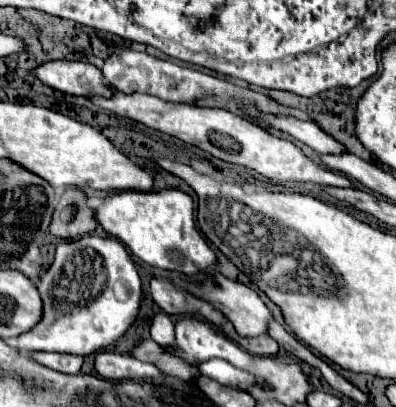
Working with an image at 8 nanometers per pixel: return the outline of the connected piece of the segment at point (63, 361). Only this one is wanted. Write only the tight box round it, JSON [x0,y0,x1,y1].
[33,353,83,375]

